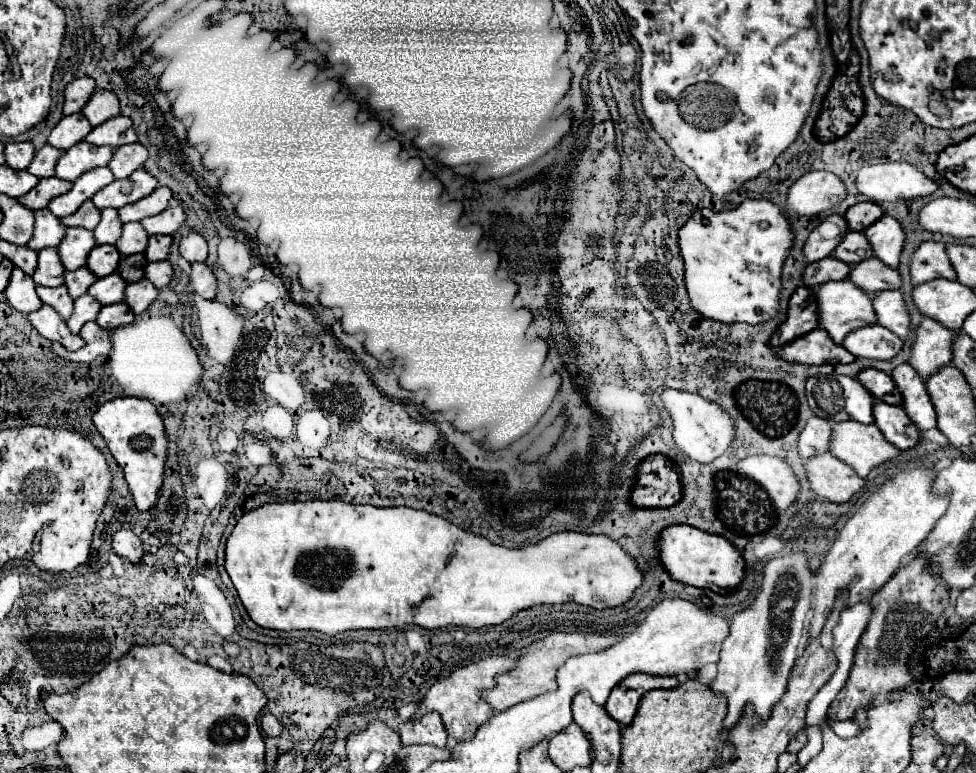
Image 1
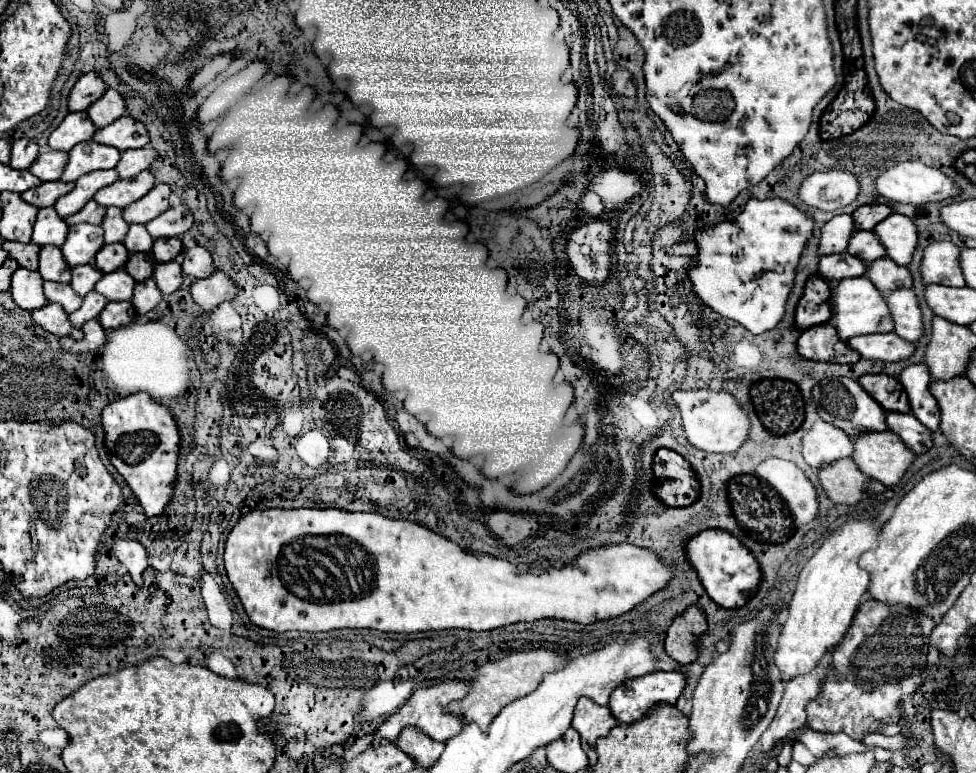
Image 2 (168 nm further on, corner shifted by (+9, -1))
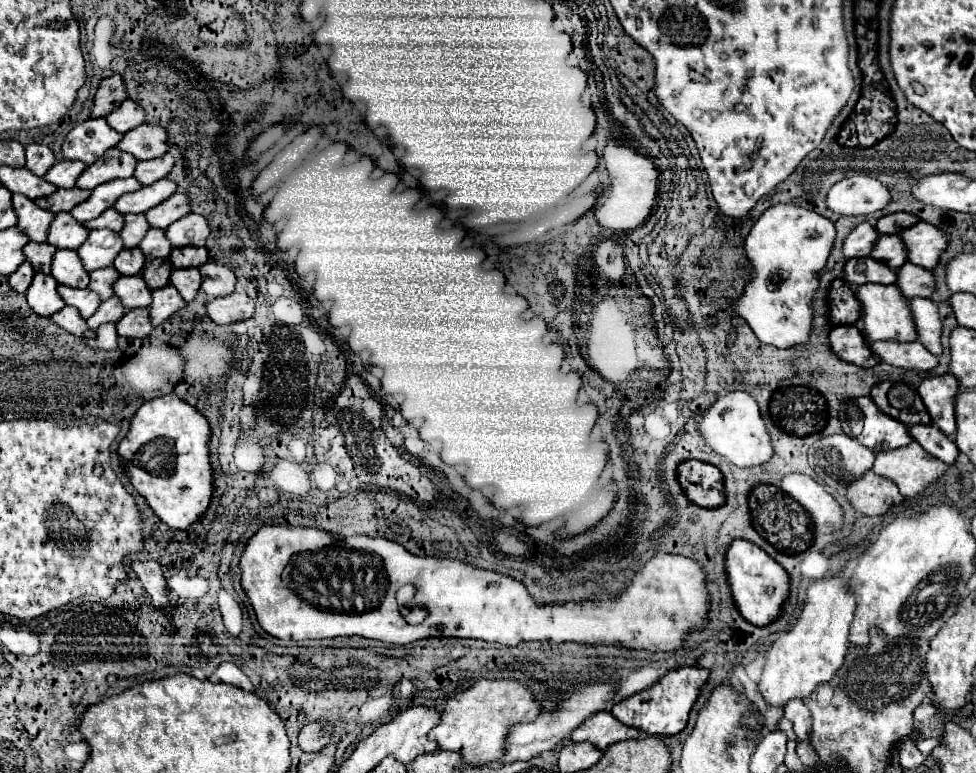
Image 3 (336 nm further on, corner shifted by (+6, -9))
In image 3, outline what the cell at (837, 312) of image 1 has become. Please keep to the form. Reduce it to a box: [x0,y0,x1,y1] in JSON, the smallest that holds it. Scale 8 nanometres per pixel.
[856,283,916,343]

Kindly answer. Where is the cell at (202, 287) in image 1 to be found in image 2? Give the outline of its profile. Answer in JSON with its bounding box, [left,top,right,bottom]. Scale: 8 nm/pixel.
[191,271,237,311]

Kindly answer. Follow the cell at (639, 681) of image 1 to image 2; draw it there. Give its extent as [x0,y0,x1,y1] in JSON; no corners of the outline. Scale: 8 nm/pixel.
[609,671,685,723]

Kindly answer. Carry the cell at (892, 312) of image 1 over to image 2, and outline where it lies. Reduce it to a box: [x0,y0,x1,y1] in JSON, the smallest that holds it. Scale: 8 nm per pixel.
[887,289,923,341]

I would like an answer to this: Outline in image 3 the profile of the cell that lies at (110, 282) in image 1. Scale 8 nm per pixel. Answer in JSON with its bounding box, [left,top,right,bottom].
[112,275,150,309]

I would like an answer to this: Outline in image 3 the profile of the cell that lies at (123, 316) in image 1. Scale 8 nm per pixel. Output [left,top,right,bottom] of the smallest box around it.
[116,309,152,337]

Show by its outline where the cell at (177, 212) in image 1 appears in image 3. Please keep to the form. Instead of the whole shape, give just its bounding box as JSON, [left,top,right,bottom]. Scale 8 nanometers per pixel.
[166,213,210,247]

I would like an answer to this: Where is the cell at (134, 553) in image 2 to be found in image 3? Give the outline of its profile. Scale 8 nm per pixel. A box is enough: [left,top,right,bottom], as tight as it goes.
[130,561,170,607]

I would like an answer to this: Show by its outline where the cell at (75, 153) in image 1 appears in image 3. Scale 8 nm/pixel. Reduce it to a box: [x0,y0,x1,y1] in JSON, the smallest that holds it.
[76,147,138,189]

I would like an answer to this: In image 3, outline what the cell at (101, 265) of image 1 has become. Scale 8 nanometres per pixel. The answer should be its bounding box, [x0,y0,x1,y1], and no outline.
[114,247,146,275]

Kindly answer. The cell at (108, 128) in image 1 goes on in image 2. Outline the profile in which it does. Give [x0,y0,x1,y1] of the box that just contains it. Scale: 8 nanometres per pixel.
[93,115,149,151]

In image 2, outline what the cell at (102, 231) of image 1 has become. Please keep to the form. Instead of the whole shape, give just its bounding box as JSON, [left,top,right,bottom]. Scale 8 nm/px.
[103,207,127,243]

